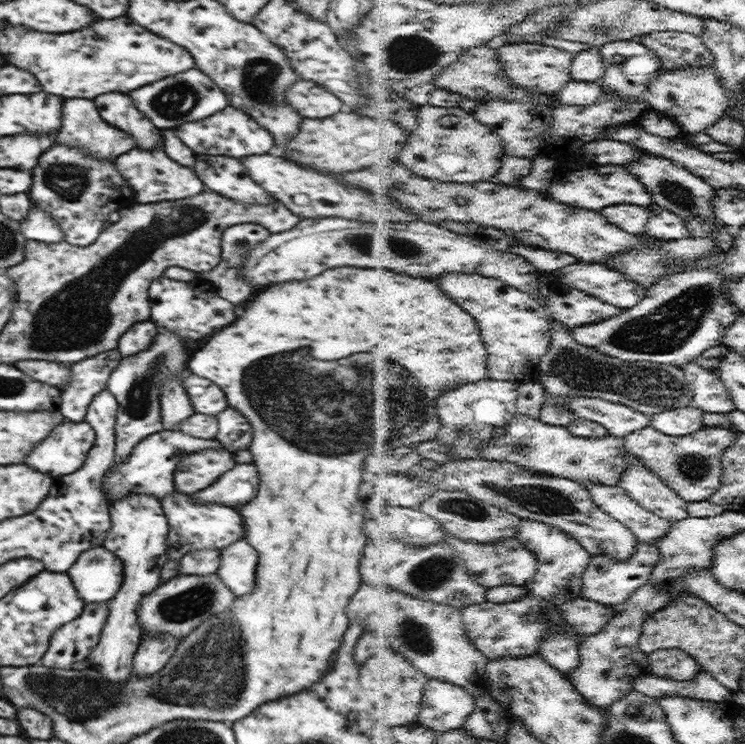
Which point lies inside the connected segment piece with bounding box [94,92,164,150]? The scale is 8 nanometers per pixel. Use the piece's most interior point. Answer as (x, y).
(115, 107)

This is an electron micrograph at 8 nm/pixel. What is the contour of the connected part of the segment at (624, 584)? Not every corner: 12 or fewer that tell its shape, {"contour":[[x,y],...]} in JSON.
{"contour":[[659,545],[626,562],[594,556],[585,597],[623,606],[653,578]]}

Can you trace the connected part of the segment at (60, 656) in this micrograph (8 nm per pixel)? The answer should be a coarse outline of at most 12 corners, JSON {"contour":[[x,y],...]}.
{"contour":[[109,601],[85,603],[38,664],[70,669],[98,644]]}

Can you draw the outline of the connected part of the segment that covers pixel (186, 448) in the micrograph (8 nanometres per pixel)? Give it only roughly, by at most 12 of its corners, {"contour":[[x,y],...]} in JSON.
{"contour":[[162,430],[102,481],[110,503],[175,492],[181,456],[222,449],[214,439]]}

